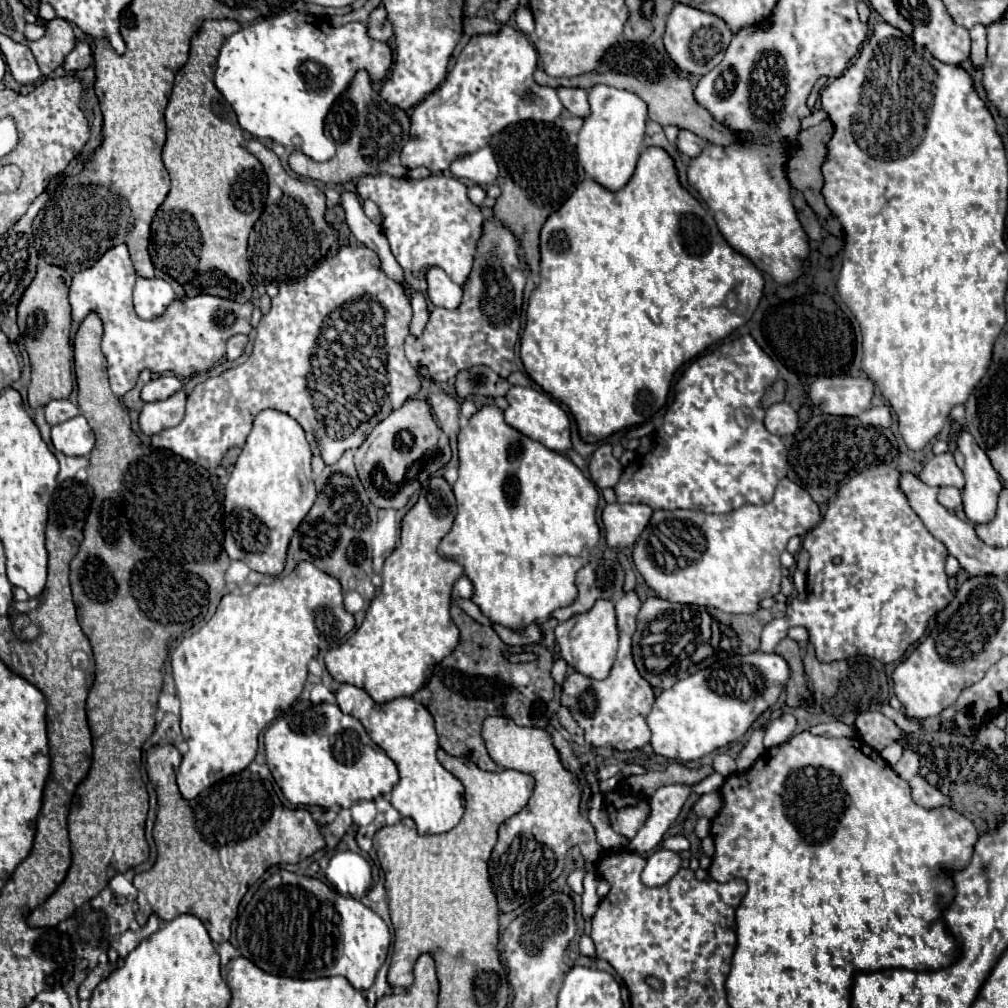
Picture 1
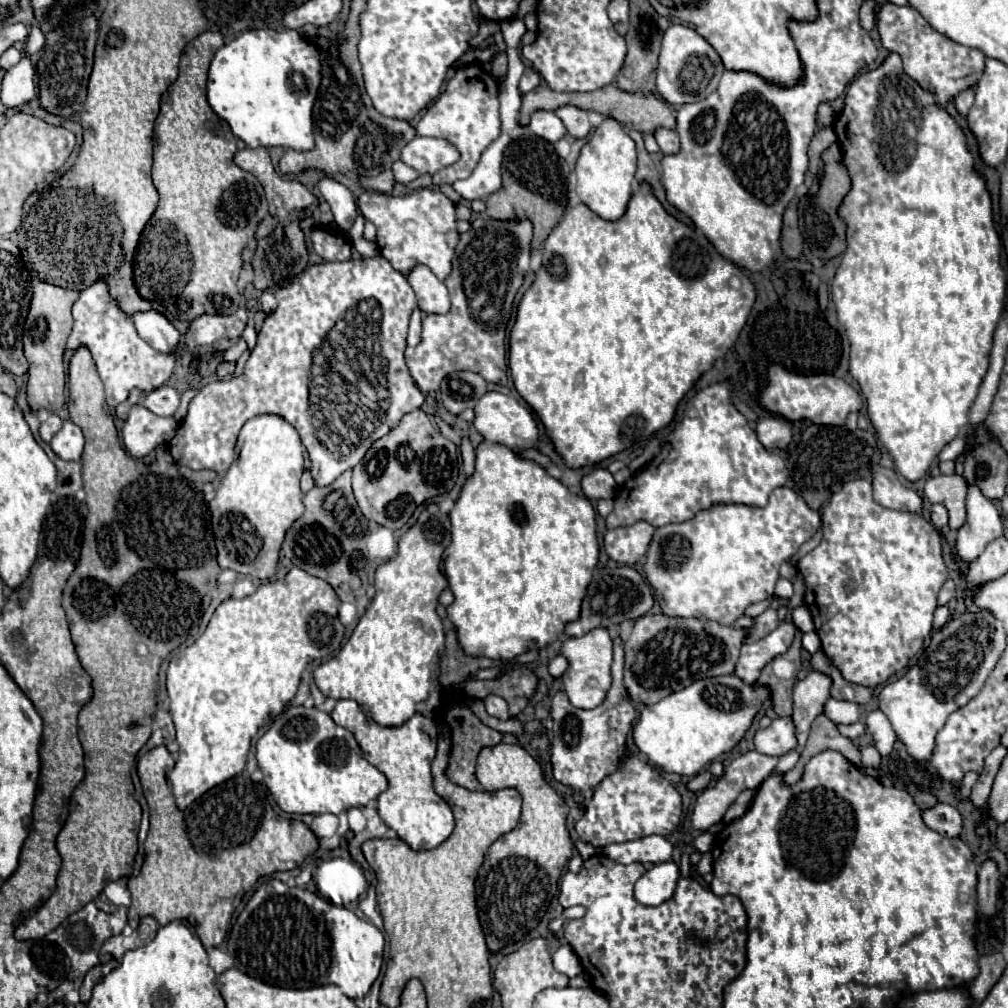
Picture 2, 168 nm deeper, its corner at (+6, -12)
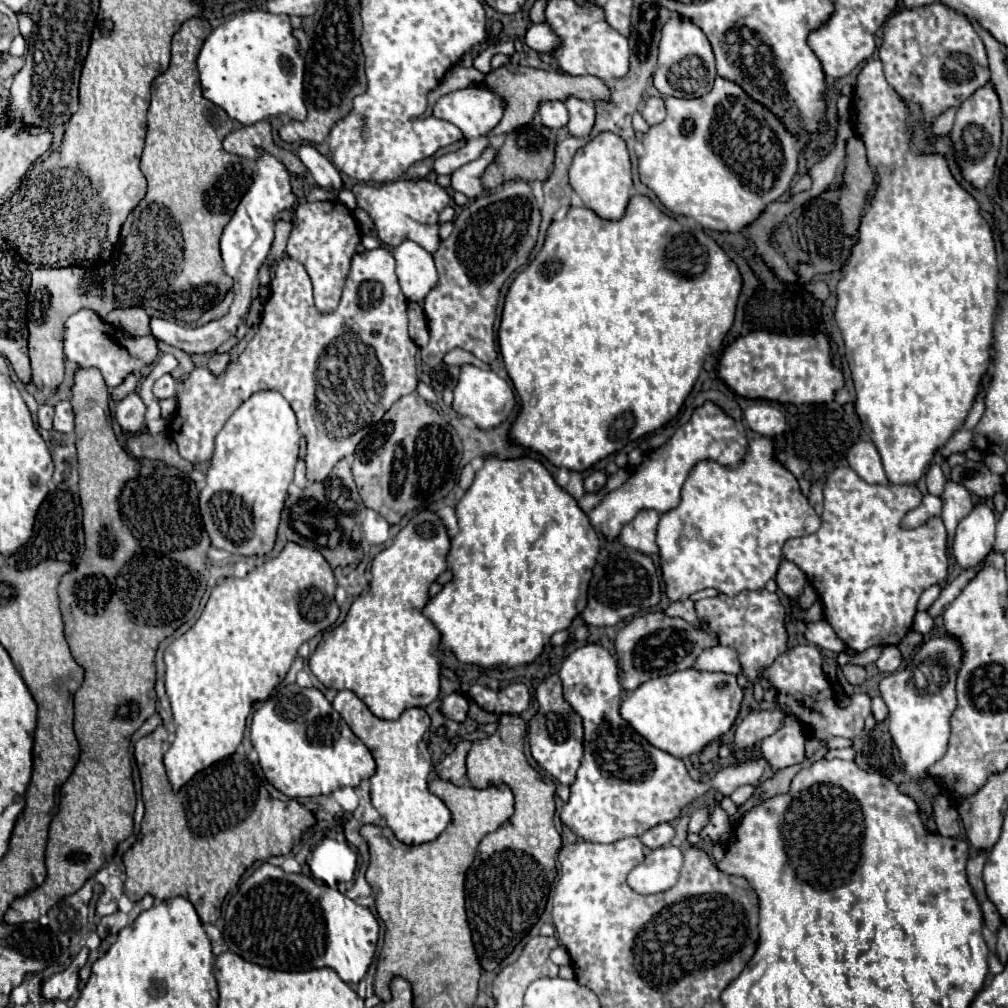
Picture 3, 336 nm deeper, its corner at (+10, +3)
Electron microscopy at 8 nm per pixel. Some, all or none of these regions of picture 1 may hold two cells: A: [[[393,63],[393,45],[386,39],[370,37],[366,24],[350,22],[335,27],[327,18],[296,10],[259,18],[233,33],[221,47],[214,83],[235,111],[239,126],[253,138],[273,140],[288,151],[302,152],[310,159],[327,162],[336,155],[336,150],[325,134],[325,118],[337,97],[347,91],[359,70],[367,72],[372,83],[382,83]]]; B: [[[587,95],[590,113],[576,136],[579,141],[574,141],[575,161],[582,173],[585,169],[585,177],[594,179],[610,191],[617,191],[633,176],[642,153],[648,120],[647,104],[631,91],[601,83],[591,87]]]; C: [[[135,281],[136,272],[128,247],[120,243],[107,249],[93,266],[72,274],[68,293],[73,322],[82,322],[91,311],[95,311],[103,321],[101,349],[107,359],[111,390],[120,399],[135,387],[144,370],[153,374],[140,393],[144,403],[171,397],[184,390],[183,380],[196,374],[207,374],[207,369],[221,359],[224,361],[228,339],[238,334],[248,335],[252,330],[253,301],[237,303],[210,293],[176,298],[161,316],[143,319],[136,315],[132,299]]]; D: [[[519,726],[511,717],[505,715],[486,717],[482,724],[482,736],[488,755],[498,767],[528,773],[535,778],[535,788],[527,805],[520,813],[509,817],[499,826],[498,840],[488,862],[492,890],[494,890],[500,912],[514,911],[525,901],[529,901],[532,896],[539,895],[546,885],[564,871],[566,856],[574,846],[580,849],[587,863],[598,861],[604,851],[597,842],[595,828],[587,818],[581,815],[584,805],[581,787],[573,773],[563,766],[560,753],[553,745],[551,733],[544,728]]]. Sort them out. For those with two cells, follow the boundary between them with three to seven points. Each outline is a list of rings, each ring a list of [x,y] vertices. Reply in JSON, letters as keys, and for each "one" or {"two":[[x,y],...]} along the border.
{"A":"one","B":"one","C":{"two":[[153,375],[169,372],[183,379]]},"D":"one"}

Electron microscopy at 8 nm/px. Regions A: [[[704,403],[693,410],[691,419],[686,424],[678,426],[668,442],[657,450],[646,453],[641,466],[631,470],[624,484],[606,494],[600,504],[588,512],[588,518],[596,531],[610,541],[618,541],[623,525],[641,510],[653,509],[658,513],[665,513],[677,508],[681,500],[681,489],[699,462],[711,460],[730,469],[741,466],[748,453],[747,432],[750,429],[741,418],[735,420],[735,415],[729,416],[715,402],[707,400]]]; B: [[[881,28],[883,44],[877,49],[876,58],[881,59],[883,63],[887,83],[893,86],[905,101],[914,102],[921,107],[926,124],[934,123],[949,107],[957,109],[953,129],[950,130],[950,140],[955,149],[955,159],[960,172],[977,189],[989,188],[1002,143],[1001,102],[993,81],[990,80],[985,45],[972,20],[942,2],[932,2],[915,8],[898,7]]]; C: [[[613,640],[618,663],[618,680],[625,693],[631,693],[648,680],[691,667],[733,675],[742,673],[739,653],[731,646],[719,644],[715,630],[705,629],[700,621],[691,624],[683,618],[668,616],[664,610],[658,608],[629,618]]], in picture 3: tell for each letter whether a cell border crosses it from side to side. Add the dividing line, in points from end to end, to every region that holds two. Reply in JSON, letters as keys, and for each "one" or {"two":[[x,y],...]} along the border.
{"A":"one","B":{"two":[[989,80],[968,95],[957,106],[957,109]]},"C":{"two":[[718,645],[707,647],[699,655],[693,664],[694,666]]}}

